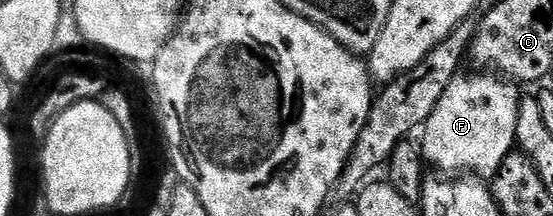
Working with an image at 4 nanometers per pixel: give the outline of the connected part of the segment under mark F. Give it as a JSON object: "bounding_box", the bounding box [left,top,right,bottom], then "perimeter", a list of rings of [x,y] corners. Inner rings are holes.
{"bounding_box":[419,72,519,180],"perimeter":[[[466,72],[458,73],[457,77],[451,80],[451,84],[447,84],[447,92],[443,92],[443,96],[439,96],[439,104],[435,104],[435,112],[431,112],[431,116],[427,119],[423,129],[420,131],[419,137],[419,153],[430,167],[433,166],[434,171],[440,172],[445,176],[476,176],[481,180],[492,179],[495,172],[499,172],[499,164],[503,164],[503,160],[508,154],[514,153],[515,143],[517,141],[517,116],[519,101],[518,87],[514,83],[506,80],[504,77],[498,76],[493,72],[473,72],[477,74],[465,74]]]}

